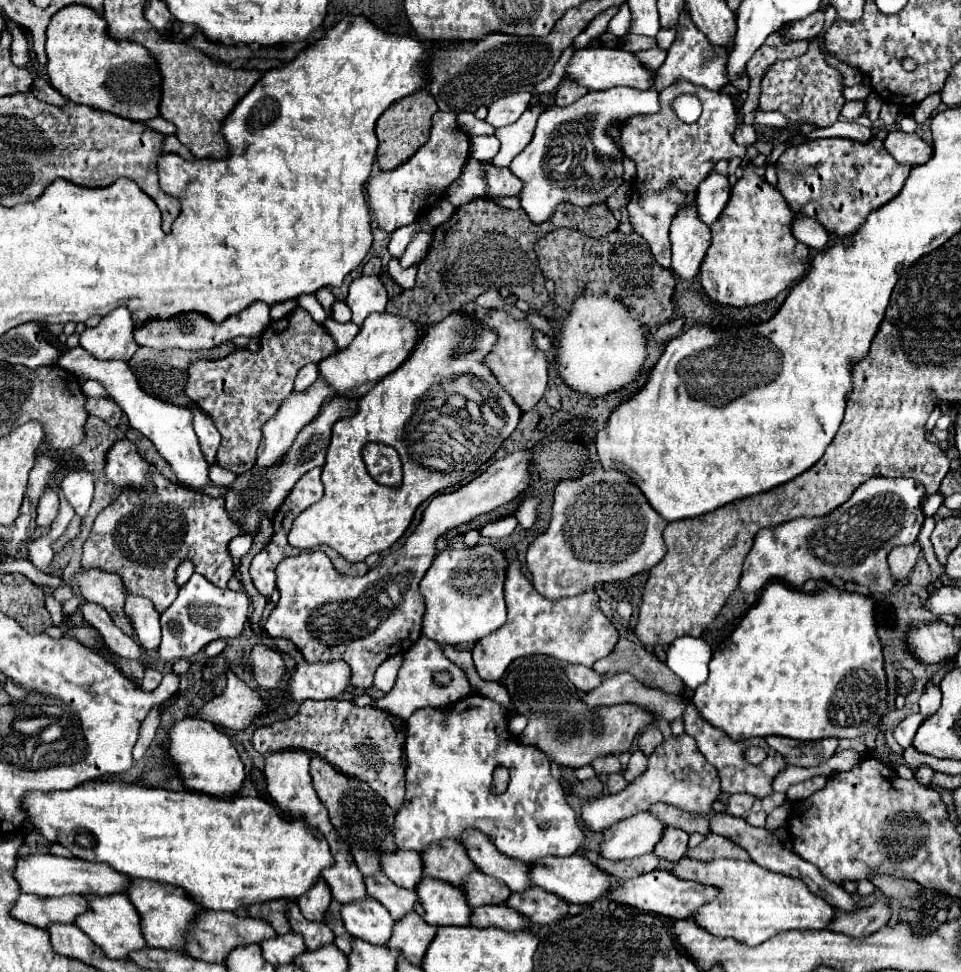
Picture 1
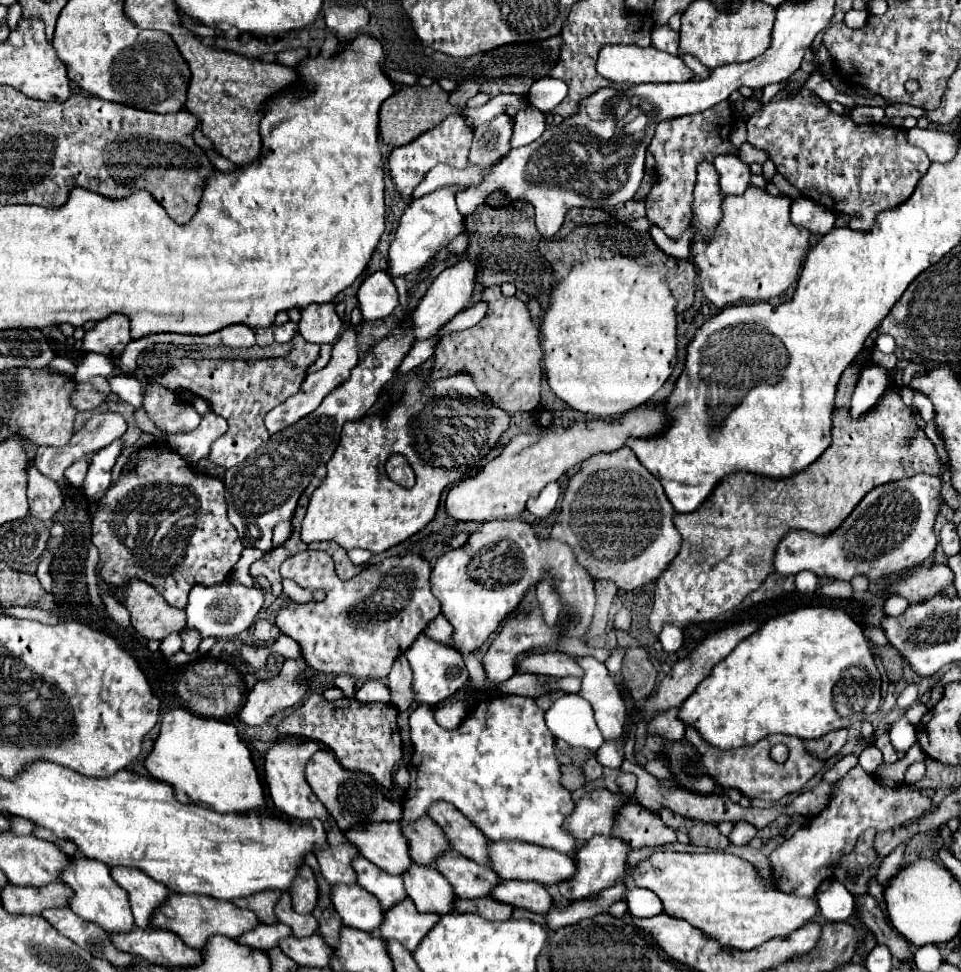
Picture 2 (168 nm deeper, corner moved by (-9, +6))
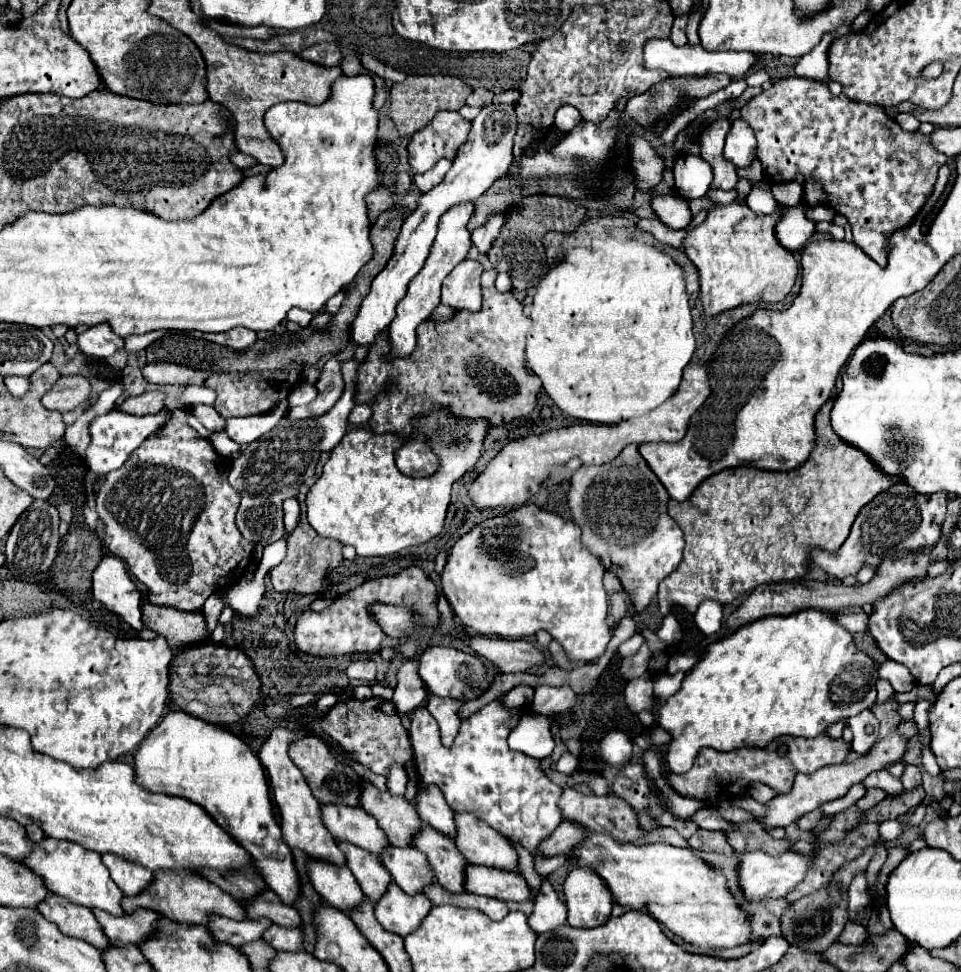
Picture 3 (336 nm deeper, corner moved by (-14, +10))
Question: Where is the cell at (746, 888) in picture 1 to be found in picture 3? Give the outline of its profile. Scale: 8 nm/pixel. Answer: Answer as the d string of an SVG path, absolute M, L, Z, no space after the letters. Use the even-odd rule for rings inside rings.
M588 833L588 837L574 849L578 857L576 865L594 867L594 871L606 881L610 887L614 901L626 905L630 909L648 907L650 915L680 935L684 941L690 941L704 949L718 949L718 947L738 947L750 943L750 913L736 905L734 895L726 887L726 877L720 867L708 865L704 859L692 855L692 849L680 849L666 843L652 843L652 845L634 845L634 843L618 843L604 833Z

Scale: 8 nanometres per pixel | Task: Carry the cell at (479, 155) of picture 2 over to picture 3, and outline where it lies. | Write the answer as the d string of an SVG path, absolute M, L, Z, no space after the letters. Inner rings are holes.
M488 105L482 109L482 113L472 121L472 131L468 135L468 141L458 149L456 159L452 161L452 169L446 173L444 181L436 185L432 191L420 197L418 207L404 219L404 225L398 233L398 239L394 243L394 255L388 261L388 265L382 269L382 273L372 281L372 289L366 295L366 299L360 305L360 311L356 319L350 325L350 335L348 335L348 345L346 349L338 351L332 359L326 361L322 369L322 377L316 383L318 395L310 403L312 415L322 415L326 409L330 409L332 401L336 401L342 395L344 381L342 381L342 363L354 359L354 353L358 347L370 347L376 337L388 329L392 319L396 317L396 305L398 301L406 295L410 279L422 269L430 245L436 237L438 221L440 217L454 205L462 201L474 201L474 195L482 195L498 177L506 175L508 167L514 161L512 147L514 147L514 135L518 129L518 119L516 119L516 109L514 105Z

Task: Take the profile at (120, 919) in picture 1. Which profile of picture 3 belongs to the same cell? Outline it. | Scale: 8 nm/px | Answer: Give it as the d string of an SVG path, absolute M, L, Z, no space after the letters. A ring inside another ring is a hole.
M42 839L36 843L34 853L30 853L30 861L26 863L34 873L40 877L46 877L46 885L50 885L50 891L68 899L70 903L88 907L88 909L102 909L112 915L124 915L122 889L110 879L110 873L106 865L102 863L102 855L84 849L82 845L74 845L72 841L58 841L58 839Z

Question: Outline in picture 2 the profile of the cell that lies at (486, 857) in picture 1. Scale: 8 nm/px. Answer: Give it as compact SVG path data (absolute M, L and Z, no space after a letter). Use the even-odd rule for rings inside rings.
M437 801L437 805L429 807L429 817L437 821L437 825L441 825L445 837L449 837L449 845L453 845L453 851L479 865L489 865L485 835L471 821L467 821L453 805Z

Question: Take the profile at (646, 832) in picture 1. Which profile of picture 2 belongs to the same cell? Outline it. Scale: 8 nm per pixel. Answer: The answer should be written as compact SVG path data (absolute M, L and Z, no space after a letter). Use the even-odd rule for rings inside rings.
M605 835L593 837L589 843L585 843L577 851L577 855L575 855L575 861L577 861L577 877L573 877L573 881L561 881L561 885L559 885L561 895L565 899L569 899L569 901L581 901L581 899L595 897L603 889L615 885L625 875L627 853L629 853L629 847L621 839L613 839L613 837L605 837Z

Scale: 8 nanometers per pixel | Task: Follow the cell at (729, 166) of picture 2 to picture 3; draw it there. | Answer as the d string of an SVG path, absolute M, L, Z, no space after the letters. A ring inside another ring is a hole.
M736 119L732 121L732 129L726 137L724 159L734 163L738 169L744 169L756 157L756 137L754 131L746 125L746 121Z

